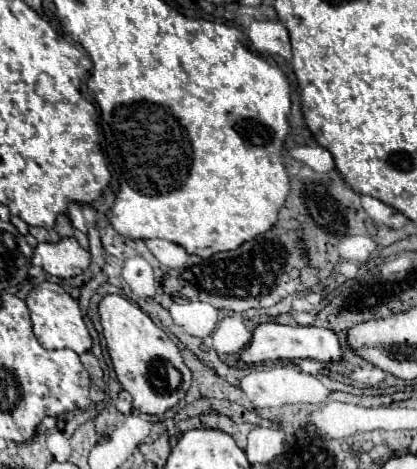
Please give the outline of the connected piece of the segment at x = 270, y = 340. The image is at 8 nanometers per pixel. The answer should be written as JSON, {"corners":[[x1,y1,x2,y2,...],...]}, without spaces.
{"corners":[[265,322,257,324,253,330,251,344,241,352,239,360,245,364,257,364,257,362,267,362,267,360,277,360,277,358,311,358,311,360,321,360,321,362,333,362,341,358,341,344,335,336,335,332,327,328,317,328,317,326,281,326,275,322]]}

